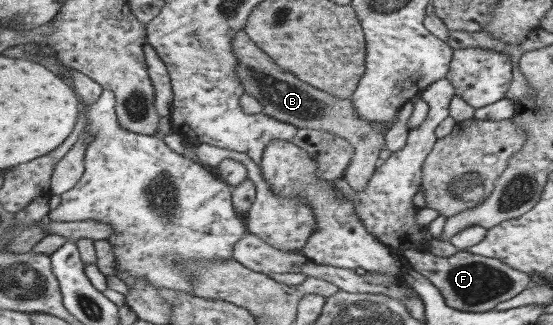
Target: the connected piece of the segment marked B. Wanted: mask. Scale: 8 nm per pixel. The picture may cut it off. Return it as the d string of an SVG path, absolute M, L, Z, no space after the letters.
M239 30L233 36L231 49L233 49L233 55L238 63L235 73L237 73L239 83L243 85L243 94L247 93L255 98L261 104L267 117L291 124L297 129L325 130L329 134L345 138L353 146L354 151L341 177L355 192L365 188L365 183L369 180L374 168L380 163L377 158L379 150L384 148L384 134L379 124L357 117L349 98L339 99L313 85L305 84L298 77L291 76L291 73L283 72L243 30Z

